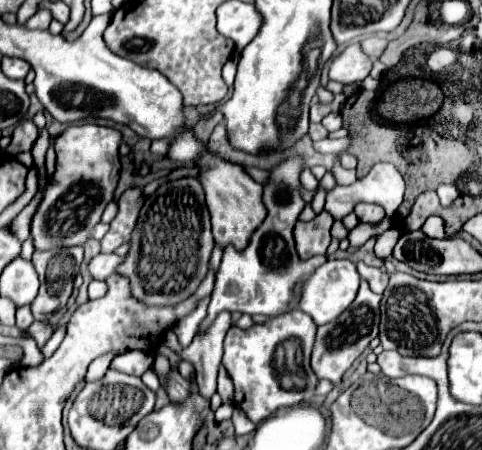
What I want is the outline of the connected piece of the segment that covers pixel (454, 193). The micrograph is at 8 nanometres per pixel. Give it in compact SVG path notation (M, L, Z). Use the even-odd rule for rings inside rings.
M452 184L440 185L436 193L442 206L450 206L450 204L460 195L456 186Z

